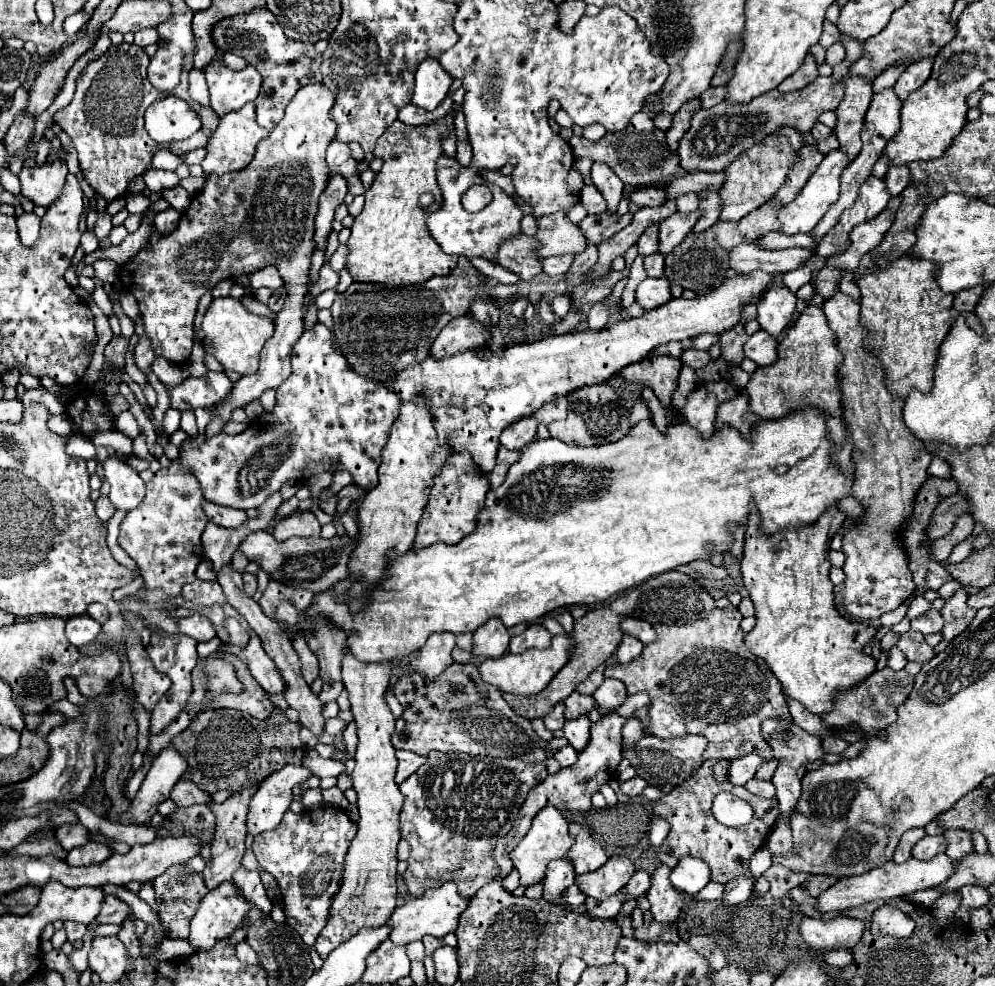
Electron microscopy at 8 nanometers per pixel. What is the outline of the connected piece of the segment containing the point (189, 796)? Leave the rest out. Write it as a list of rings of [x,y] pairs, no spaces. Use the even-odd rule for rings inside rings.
[[[178,781],[170,793],[170,799],[178,805],[178,807],[190,807],[194,803],[206,803],[210,805],[212,803],[212,797],[210,793],[198,789],[194,783],[190,781]]]

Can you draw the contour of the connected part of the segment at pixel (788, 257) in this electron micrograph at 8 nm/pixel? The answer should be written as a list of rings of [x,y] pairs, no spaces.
[[[738,245],[730,251],[730,267],[740,273],[764,271],[770,275],[782,275],[792,269],[798,269],[814,255],[814,249],[808,247],[790,247],[790,249],[764,249],[758,245]]]

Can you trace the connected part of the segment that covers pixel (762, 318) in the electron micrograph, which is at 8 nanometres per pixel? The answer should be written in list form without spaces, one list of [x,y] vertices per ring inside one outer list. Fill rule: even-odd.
[[[770,287],[758,303],[756,319],[766,333],[778,337],[792,323],[794,311],[796,311],[796,295],[790,293],[786,287],[782,289]]]

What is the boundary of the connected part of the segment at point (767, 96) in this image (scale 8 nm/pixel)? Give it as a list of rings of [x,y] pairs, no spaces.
[[[816,77],[814,83],[792,91],[780,93],[778,89],[766,91],[764,95],[754,97],[748,105],[720,103],[720,107],[698,111],[692,117],[690,131],[680,139],[678,155],[684,171],[724,171],[742,151],[748,151],[754,143],[760,143],[762,137],[772,135],[778,127],[794,127],[796,131],[808,133],[818,115],[824,111],[834,111],[842,101],[842,81],[832,81],[832,77]]]

